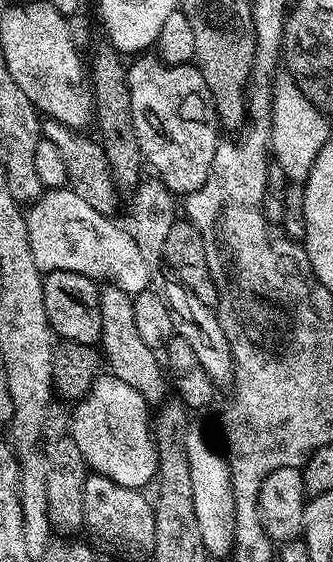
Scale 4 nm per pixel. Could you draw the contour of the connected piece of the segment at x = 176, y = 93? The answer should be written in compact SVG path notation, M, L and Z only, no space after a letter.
M146 58L135 59L138 61L127 67L126 85L130 91L132 122L136 126L143 161L158 171L155 172L157 179L171 192L198 192L212 170L212 158L220 139L214 100L193 63L167 66L157 58L142 59Z

